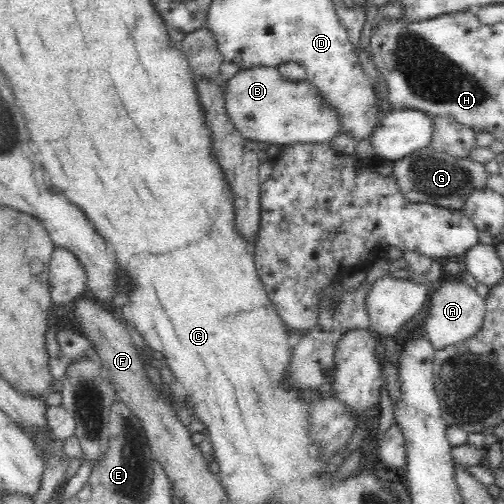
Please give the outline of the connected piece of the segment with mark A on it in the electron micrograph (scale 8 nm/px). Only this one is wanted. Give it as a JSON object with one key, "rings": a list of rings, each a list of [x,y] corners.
{"rings":[[[462,276],[455,279],[444,278],[442,284],[430,294],[430,306],[423,328],[429,338],[429,342],[435,350],[444,350],[446,346],[456,346],[460,342],[466,342],[474,337],[481,329],[485,315],[485,299],[477,294],[474,288],[470,288]]]}

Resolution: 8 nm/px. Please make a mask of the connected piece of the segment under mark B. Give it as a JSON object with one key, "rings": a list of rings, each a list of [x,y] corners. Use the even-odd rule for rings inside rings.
{"rings":[[[258,65],[241,69],[224,82],[224,85],[226,114],[236,130],[248,140],[268,145],[329,143],[332,138],[340,134],[339,116],[327,104],[321,102],[316,87],[307,80],[294,82],[282,78],[278,67]]]}

